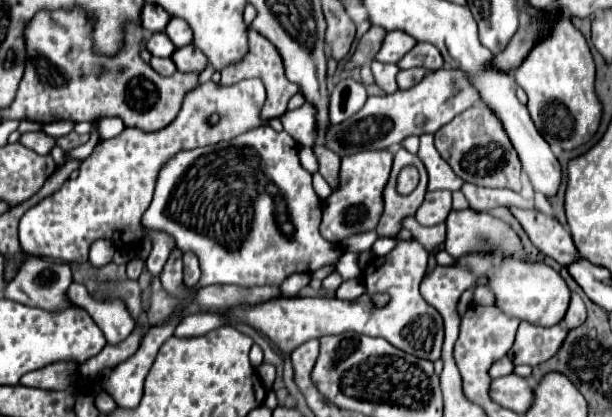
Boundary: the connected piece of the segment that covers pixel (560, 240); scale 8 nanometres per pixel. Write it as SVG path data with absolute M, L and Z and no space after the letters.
M509 207L509 211L515 215L515 219L521 223L531 243L541 253L549 255L559 265L569 265L571 261L579 259L579 253L575 249L569 229L563 227L555 217L545 215L537 209Z

